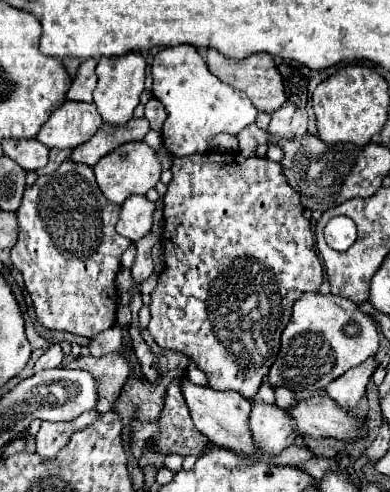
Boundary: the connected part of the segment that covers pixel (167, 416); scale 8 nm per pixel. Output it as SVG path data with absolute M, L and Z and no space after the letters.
M175 379L169 387L167 387L167 393L165 393L165 405L163 405L163 411L161 411L161 417L157 423L141 423L141 421L133 421L133 441L131 441L131 449L133 449L133 455L139 459L141 457L141 451L145 447L145 443L153 443L159 447L159 451L163 453L177 453L177 455L199 455L201 449L207 445L207 437L203 437L193 421L191 421L191 415L189 415L189 409L187 409L187 403L179 391L179 379Z

